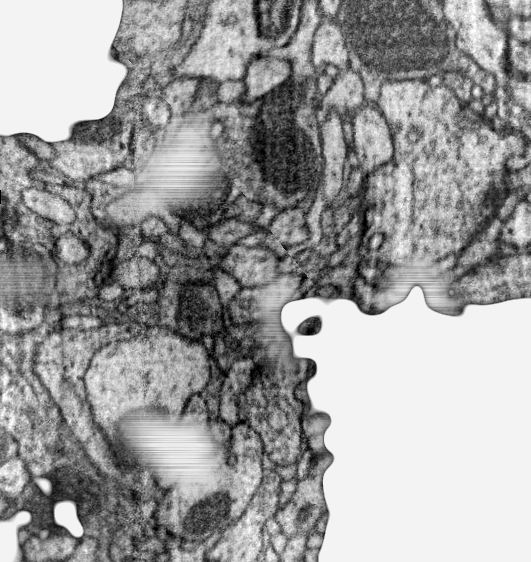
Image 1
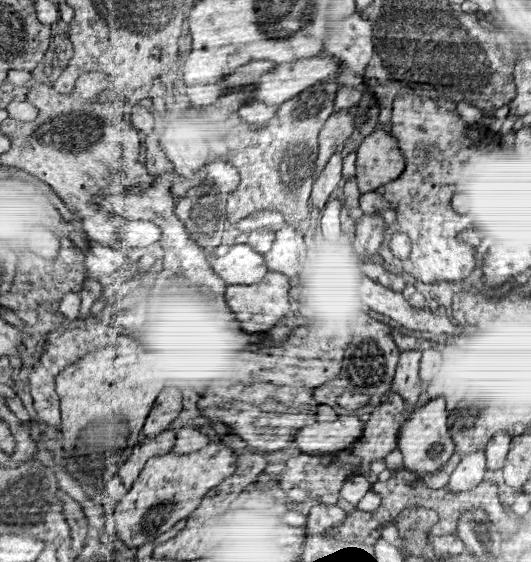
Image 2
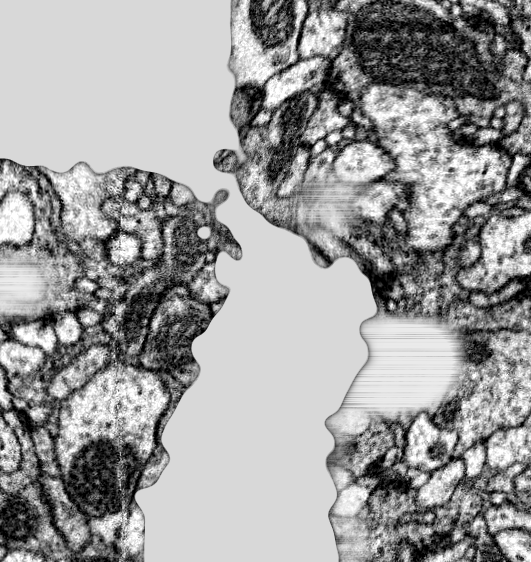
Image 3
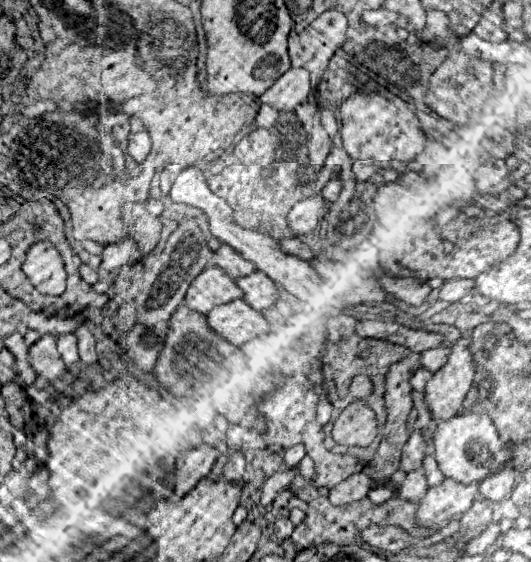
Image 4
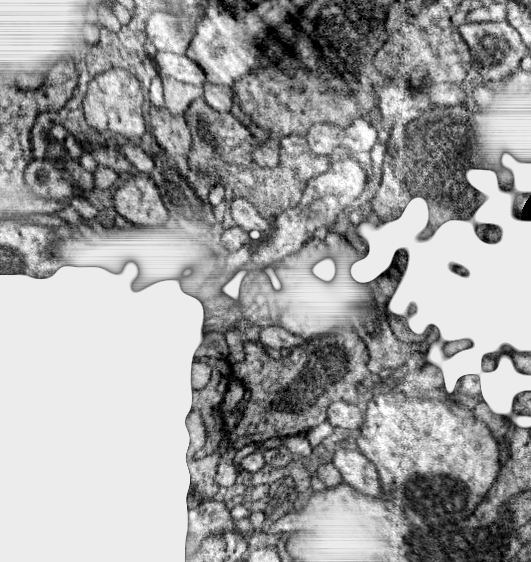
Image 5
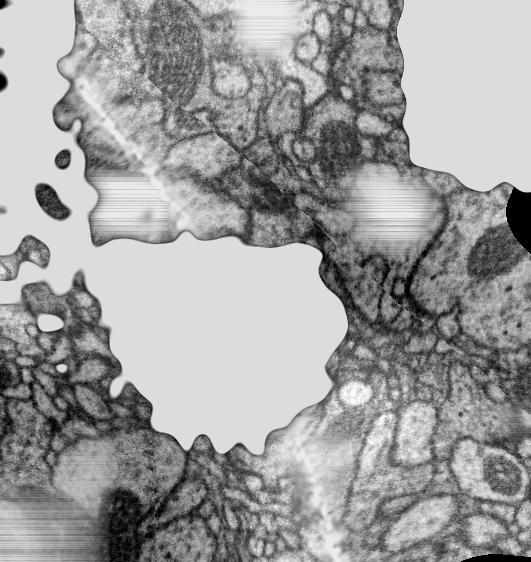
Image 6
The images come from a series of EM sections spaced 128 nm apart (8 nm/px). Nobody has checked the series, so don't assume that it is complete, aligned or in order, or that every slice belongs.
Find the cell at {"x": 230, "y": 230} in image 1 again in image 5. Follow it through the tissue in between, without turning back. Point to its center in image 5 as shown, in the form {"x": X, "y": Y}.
{"x": 234, "y": 239}

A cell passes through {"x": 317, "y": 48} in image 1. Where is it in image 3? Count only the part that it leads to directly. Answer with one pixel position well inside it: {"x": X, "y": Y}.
{"x": 322, "y": 32}

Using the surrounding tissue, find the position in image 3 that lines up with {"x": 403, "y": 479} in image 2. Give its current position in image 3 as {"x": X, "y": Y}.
{"x": 395, "y": 479}

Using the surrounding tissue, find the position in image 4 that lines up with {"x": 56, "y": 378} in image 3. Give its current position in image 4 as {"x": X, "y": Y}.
{"x": 64, "y": 370}

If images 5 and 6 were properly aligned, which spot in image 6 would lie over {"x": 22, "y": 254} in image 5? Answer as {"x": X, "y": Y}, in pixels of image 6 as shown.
{"x": 484, "y": 238}

